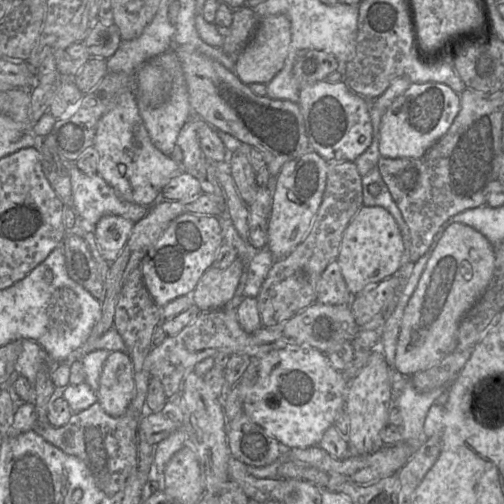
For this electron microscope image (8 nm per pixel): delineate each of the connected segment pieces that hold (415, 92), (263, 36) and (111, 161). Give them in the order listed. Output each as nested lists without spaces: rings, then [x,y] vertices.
[[[411,83],[381,118],[379,152],[385,158],[420,158],[442,138],[460,111],[460,95],[442,83]]]
[[[278,14],[259,19],[256,31],[235,60],[235,74],[246,85],[269,83],[282,69],[291,42],[291,24],[286,15]]]
[[[134,91],[124,92],[118,104],[101,117],[93,147],[99,154],[97,173],[122,199],[138,205],[154,205],[161,198],[163,187],[172,178],[186,172],[181,163],[153,145],[140,115]]]

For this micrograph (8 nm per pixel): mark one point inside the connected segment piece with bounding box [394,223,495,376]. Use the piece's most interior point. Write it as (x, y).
(456, 275)

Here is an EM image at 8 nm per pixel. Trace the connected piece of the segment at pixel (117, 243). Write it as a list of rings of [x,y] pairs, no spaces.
[[[105,215],[96,224],[94,235],[102,257],[112,263],[125,246],[134,222],[118,215]]]

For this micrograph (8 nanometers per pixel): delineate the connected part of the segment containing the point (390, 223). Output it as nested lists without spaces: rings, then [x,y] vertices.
[[[362,206],[343,233],[337,258],[350,293],[359,294],[367,285],[379,284],[397,274],[401,269],[403,252],[402,234],[393,216],[380,206]]]

